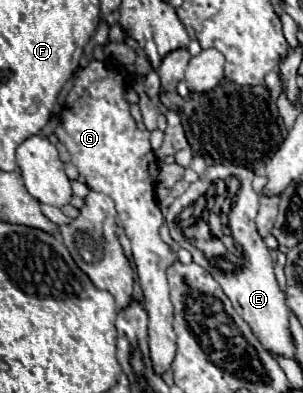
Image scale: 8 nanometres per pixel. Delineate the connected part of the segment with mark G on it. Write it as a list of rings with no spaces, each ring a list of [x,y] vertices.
[[[92,60],[84,70],[80,70],[74,88],[64,100],[62,120],[56,128],[58,140],[72,154],[72,164],[86,178],[86,184],[92,190],[108,194],[116,202],[118,224],[126,228],[126,236],[132,242],[134,262],[138,266],[140,286],[144,294],[144,304],[150,316],[148,334],[150,334],[150,358],[156,374],[170,370],[170,364],[176,354],[176,334],[172,330],[172,302],[168,294],[166,268],[172,264],[176,254],[164,244],[158,236],[158,228],[164,224],[164,216],[156,204],[154,188],[158,180],[158,168],[152,164],[156,156],[150,146],[150,132],[136,128],[134,118],[130,116],[130,104],[124,100],[124,78],[106,62]]]

